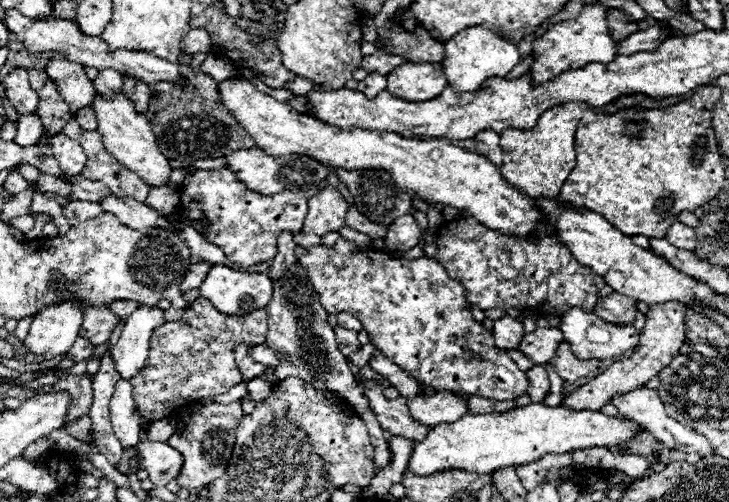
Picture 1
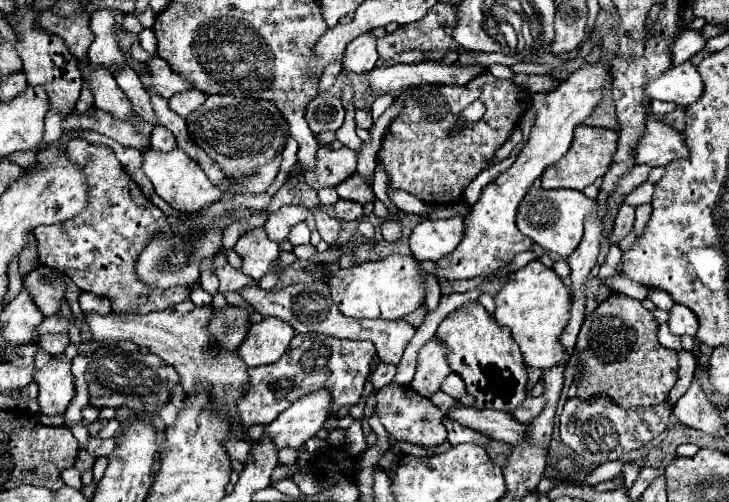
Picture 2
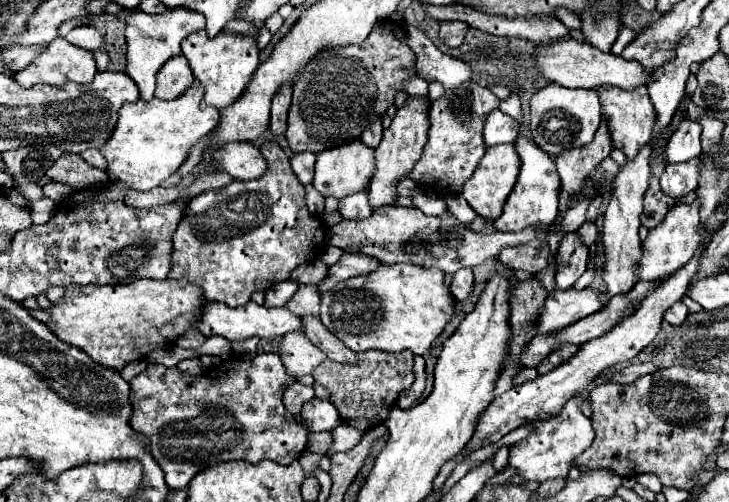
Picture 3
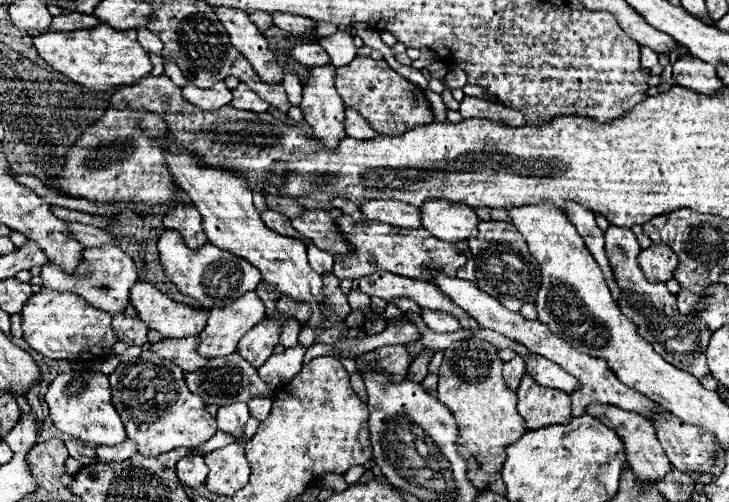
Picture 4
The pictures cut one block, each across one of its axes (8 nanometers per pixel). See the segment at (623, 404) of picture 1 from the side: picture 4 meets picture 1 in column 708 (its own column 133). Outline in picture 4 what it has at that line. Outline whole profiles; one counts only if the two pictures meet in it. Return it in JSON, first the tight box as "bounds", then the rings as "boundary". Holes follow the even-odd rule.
{"bounds":[96,440,138,464],"boundary":[[[130,440],[116,444],[116,446],[96,446],[96,458],[98,458],[98,462],[104,462],[104,464],[124,462],[124,460],[132,458],[136,452],[138,452],[136,444]]]}

